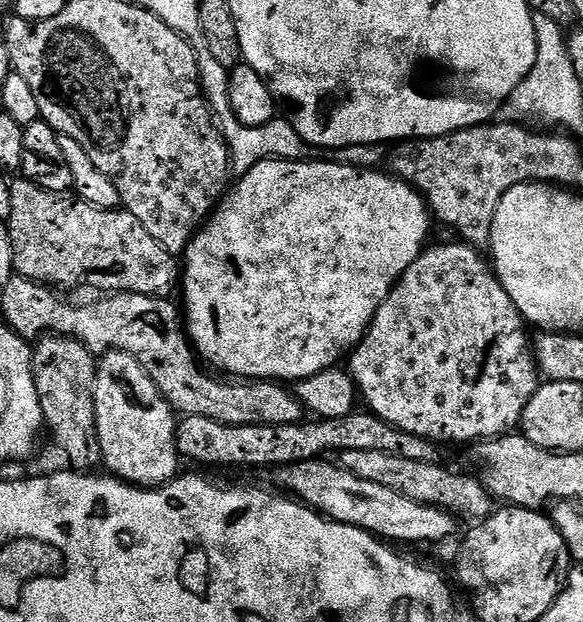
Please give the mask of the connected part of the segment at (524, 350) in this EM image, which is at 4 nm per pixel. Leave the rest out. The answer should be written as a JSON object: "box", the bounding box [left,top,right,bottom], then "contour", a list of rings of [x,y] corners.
{"box":[349,243,541,443],"contour":[[[466,243],[455,245],[435,245],[424,248],[419,258],[409,266],[399,277],[399,282],[391,288],[391,293],[381,303],[377,315],[371,320],[367,334],[361,338],[350,354],[349,372],[355,381],[355,388],[368,410],[381,418],[385,423],[397,427],[401,431],[409,431],[418,437],[424,437],[436,443],[443,441],[467,441],[478,443],[487,441],[490,437],[502,437],[514,430],[523,420],[523,412],[533,399],[541,384],[541,374],[536,366],[532,346],[529,344],[528,326],[517,311],[513,299],[509,299],[509,291],[495,276],[495,270],[489,264],[488,258],[483,257],[478,248]]]}

